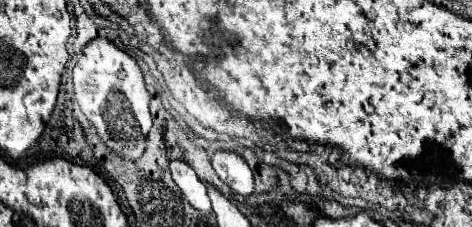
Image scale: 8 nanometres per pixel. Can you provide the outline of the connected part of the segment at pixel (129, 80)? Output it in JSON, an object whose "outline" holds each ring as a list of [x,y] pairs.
{"outline":[[[98,36],[98,38],[90,40],[84,46],[82,56],[76,62],[76,66],[74,66],[74,94],[76,94],[76,102],[78,102],[80,110],[94,124],[98,136],[104,140],[104,144],[108,148],[120,152],[128,160],[138,160],[142,156],[146,136],[148,136],[148,132],[152,128],[152,116],[150,116],[150,110],[148,110],[150,92],[146,90],[144,74],[142,74],[138,62],[128,52],[124,52],[122,48],[118,48],[108,38],[100,38]]]}

